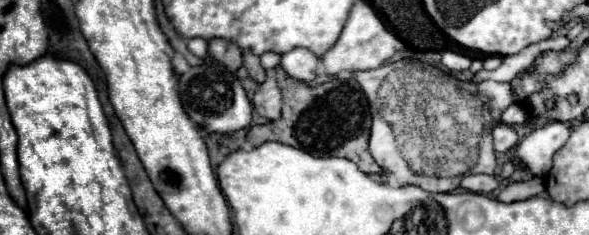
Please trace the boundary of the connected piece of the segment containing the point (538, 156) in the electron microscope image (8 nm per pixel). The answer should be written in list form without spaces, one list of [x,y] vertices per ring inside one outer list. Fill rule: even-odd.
[[[547,122],[541,128],[535,128],[525,136],[517,146],[519,160],[535,174],[543,176],[551,170],[551,156],[567,142],[569,124],[565,122]]]

